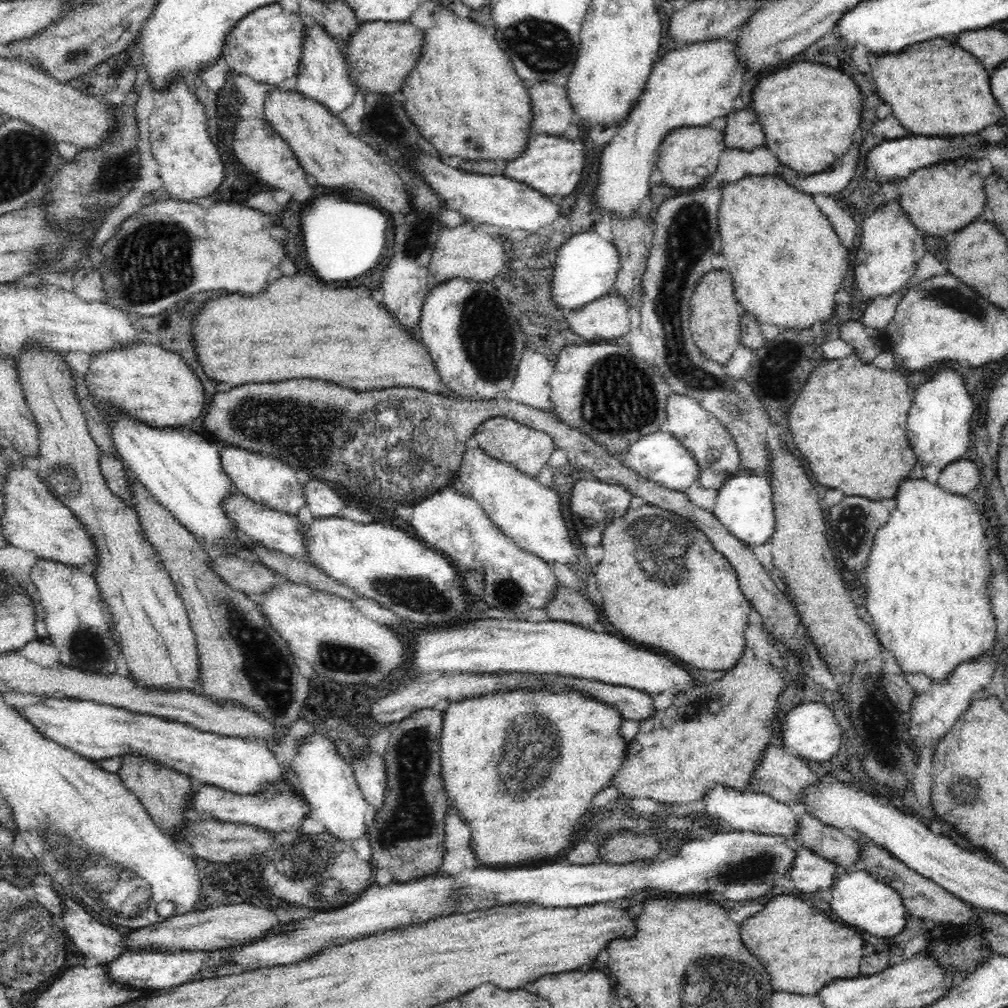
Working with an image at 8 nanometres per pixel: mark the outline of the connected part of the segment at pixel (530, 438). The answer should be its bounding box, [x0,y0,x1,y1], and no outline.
[473,417,556,477]

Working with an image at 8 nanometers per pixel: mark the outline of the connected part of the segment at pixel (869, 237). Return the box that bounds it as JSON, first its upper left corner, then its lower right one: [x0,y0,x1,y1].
[854,200,924,300]

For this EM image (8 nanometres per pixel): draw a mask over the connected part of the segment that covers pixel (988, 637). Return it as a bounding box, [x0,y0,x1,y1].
[825,478,998,682]

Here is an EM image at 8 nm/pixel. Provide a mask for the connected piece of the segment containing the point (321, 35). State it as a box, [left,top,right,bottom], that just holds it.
[297,23,356,114]

